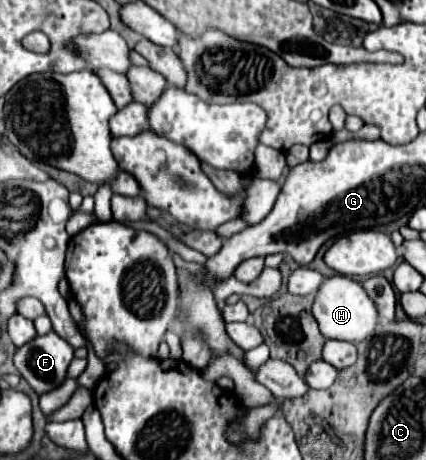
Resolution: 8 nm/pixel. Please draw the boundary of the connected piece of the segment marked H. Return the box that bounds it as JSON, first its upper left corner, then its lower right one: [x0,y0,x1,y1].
[312,276,378,342]

